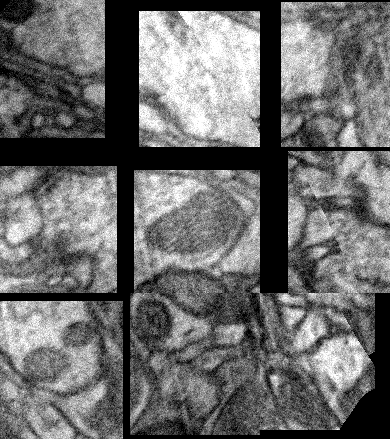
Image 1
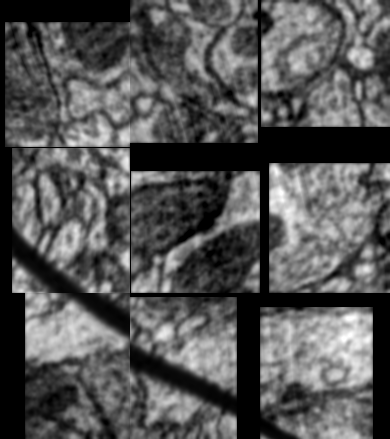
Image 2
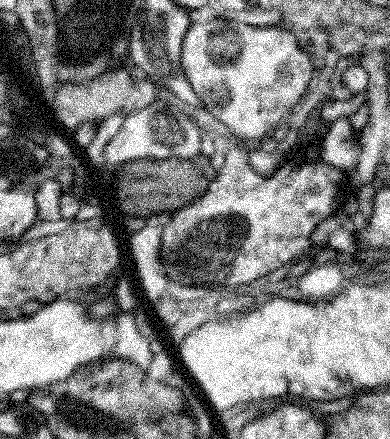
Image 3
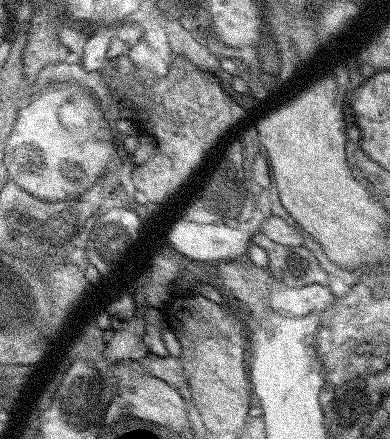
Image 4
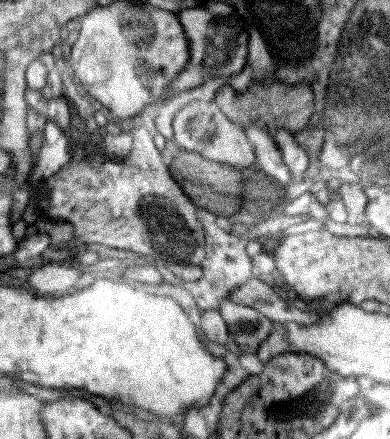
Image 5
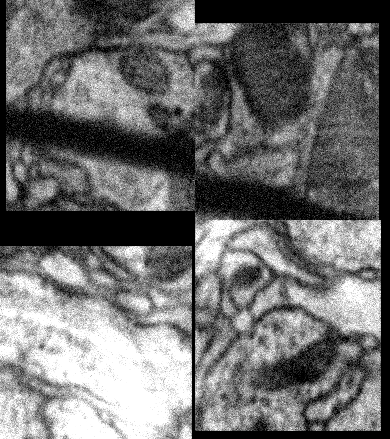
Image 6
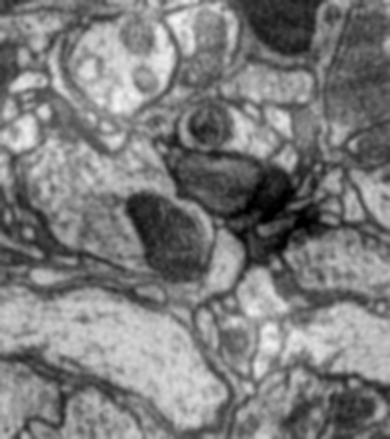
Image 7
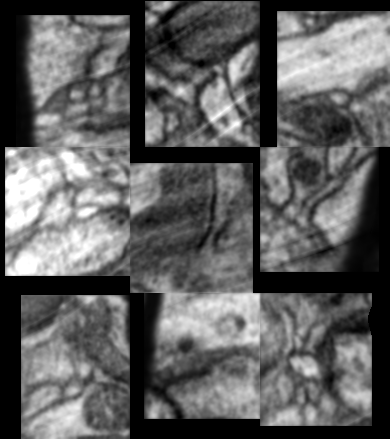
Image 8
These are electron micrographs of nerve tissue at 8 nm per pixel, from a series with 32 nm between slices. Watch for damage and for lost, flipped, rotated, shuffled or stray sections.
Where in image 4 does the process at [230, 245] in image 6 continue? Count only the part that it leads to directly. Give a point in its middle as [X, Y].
[239, 279]

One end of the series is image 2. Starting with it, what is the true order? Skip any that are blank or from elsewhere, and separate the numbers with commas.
2, 8, 4, 7, 1, 3, 5, 6

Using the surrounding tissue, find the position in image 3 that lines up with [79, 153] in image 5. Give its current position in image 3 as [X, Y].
[309, 158]

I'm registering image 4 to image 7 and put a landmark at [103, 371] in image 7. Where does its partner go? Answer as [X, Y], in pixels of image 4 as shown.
[333, 112]

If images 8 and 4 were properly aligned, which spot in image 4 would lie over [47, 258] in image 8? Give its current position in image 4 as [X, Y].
[218, 399]

